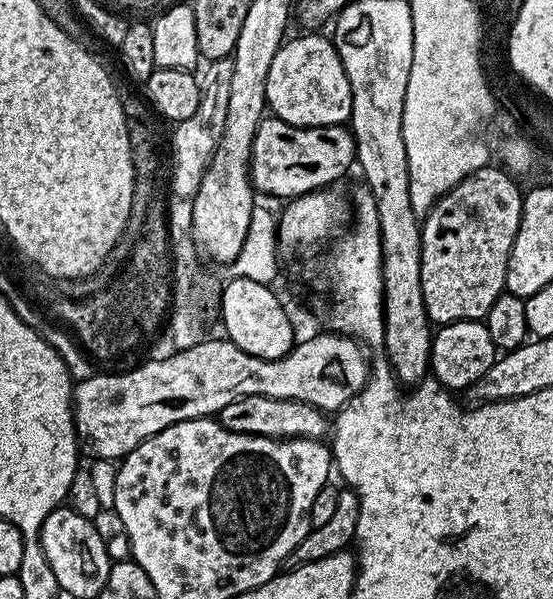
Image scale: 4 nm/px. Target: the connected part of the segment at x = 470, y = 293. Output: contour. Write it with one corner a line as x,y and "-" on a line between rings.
488,164
460,180
460,184
456,184
439,198
421,219
420,288
426,317
439,327
447,326
449,322
476,322
485,319
488,308
496,304
496,300
506,289
508,256
520,224
524,194
521,189
518,191
517,184
513,182
515,179
505,169
495,166

